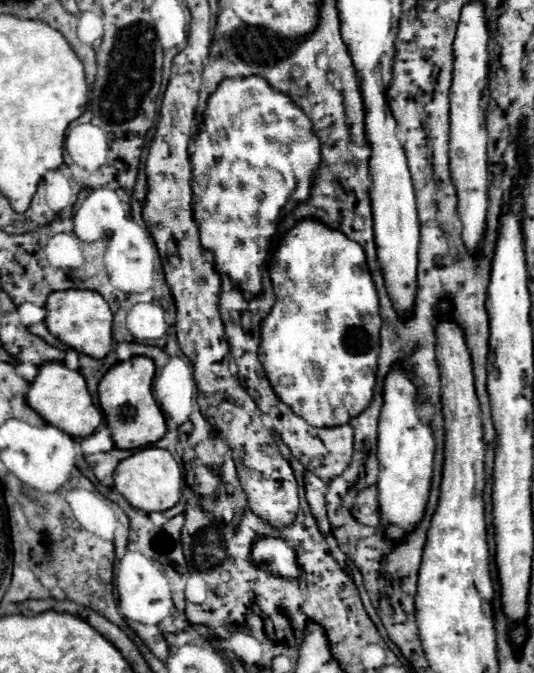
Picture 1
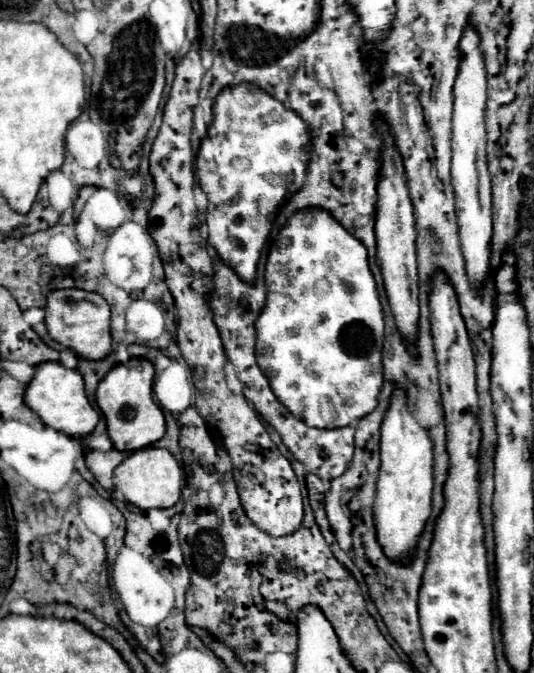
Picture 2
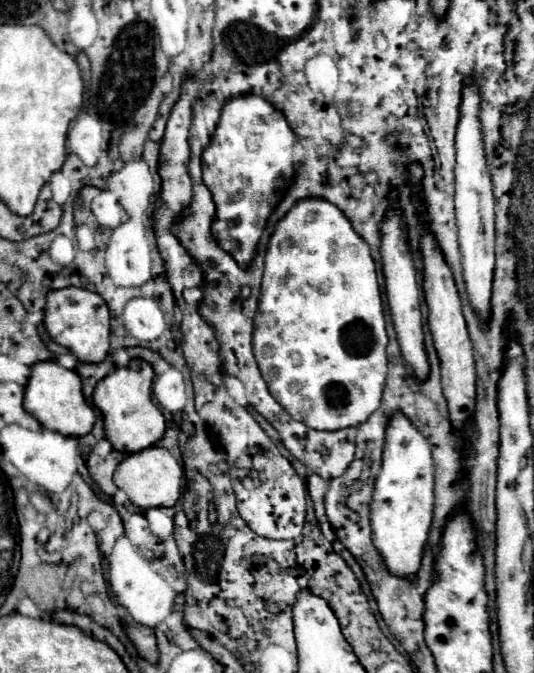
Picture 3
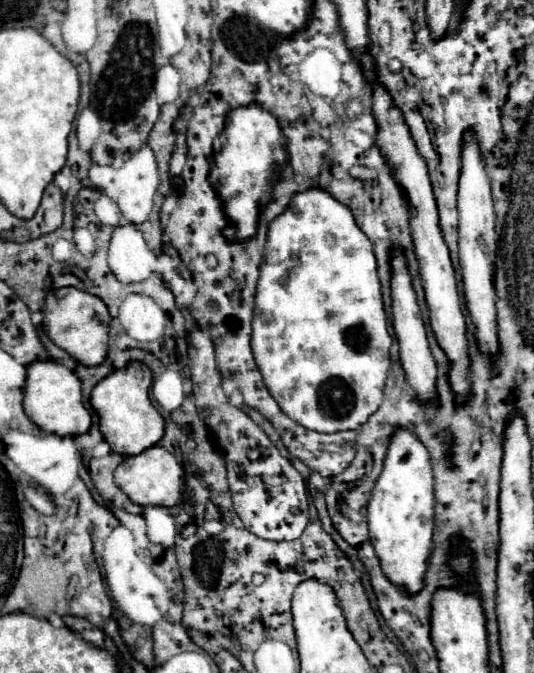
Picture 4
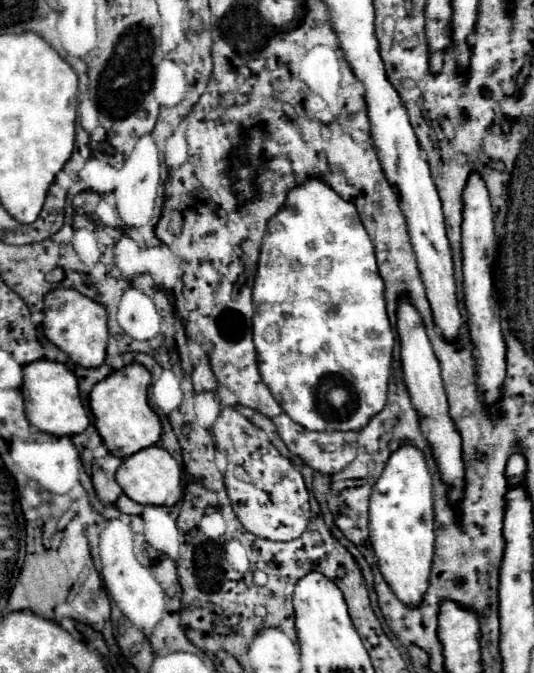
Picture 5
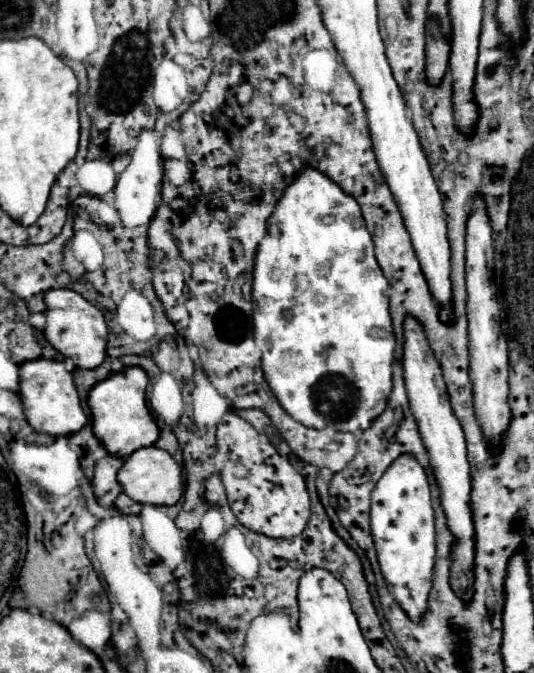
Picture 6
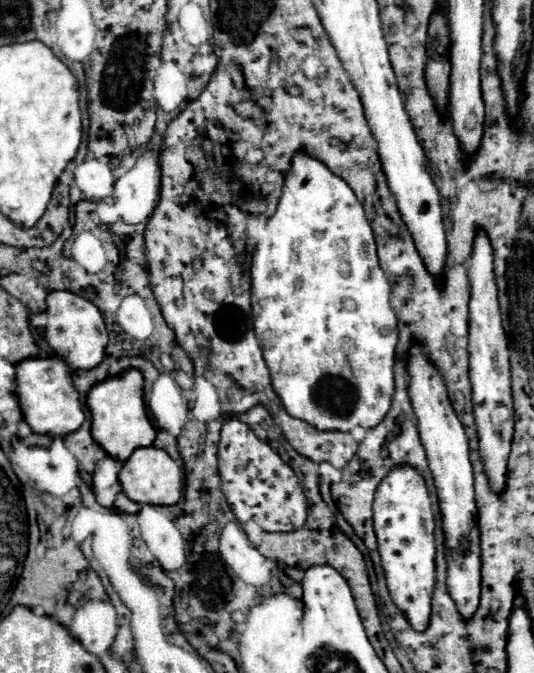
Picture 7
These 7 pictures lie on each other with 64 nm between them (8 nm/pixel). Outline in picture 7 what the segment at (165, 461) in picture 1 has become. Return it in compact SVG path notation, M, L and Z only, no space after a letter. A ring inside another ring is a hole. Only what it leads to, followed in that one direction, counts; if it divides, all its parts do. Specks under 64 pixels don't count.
M148 446L148 448L138 448L126 462L124 468L120 470L118 476L122 484L122 492L138 502L138 504L160 504L160 506L172 506L182 498L182 470L178 464L168 456L168 452Z

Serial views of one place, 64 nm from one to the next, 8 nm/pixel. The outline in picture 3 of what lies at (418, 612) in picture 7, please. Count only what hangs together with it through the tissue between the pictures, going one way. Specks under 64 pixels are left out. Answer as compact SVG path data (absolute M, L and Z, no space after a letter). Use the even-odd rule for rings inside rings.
M402 414L390 416L386 426L386 442L382 454L382 470L376 478L376 488L370 504L372 540L382 554L388 570L396 576L414 578L420 568L424 544L432 524L434 504L434 462L428 440Z

